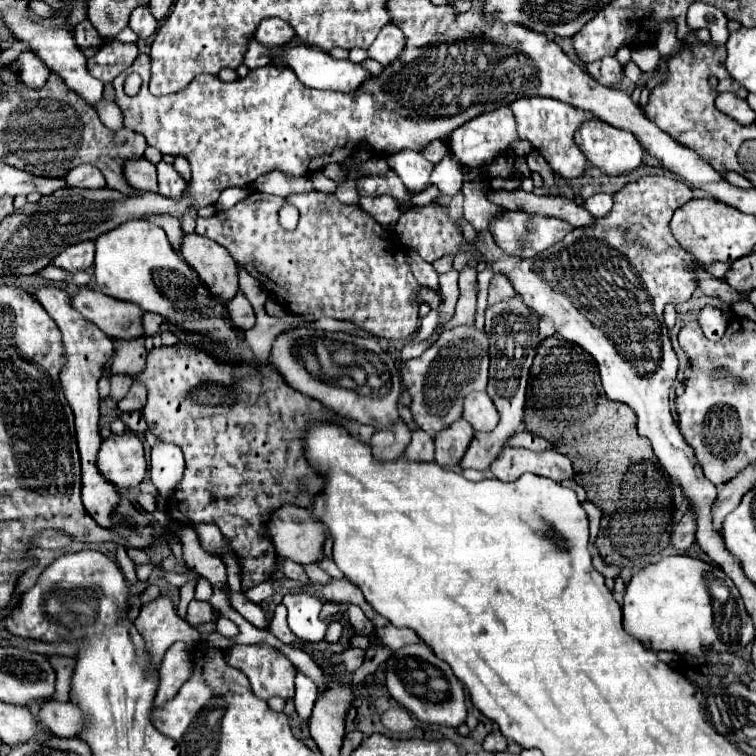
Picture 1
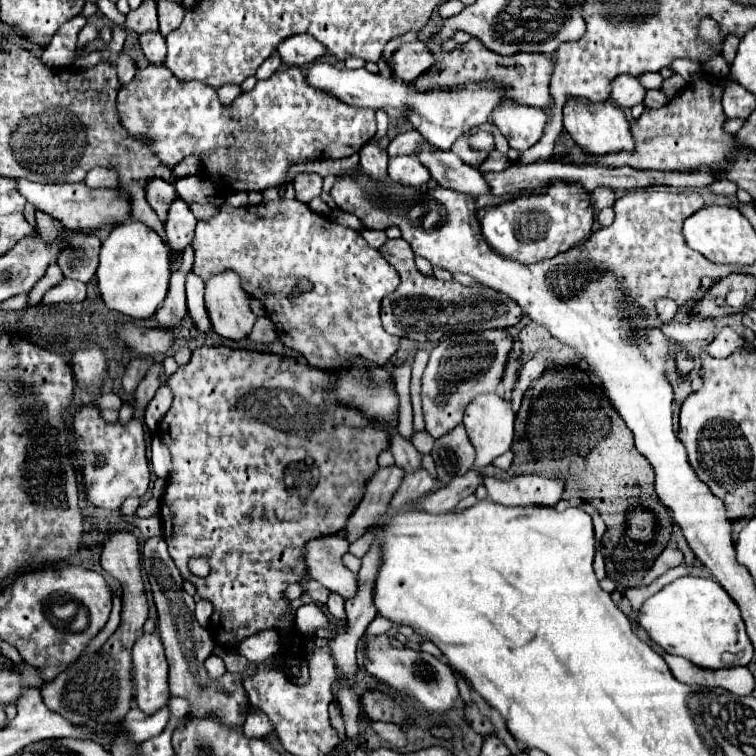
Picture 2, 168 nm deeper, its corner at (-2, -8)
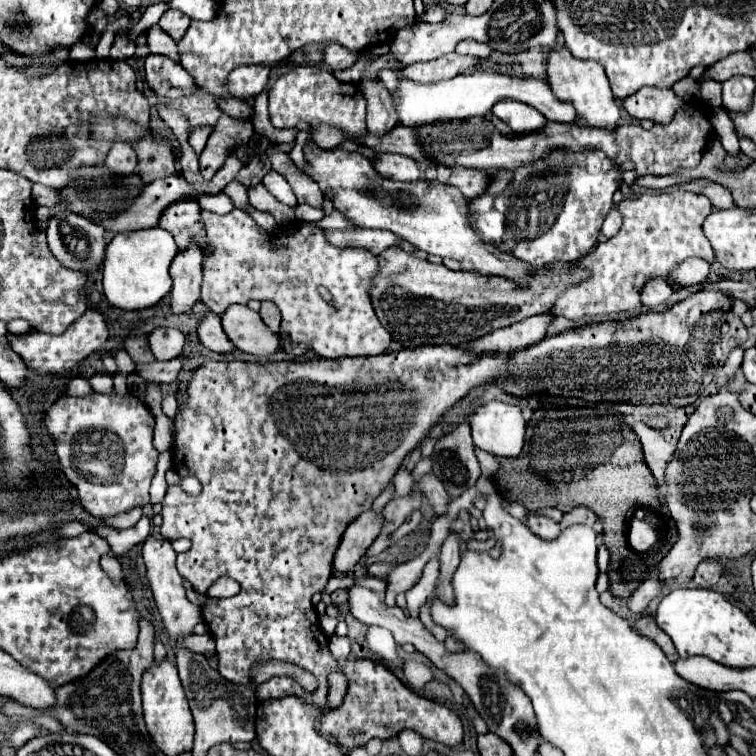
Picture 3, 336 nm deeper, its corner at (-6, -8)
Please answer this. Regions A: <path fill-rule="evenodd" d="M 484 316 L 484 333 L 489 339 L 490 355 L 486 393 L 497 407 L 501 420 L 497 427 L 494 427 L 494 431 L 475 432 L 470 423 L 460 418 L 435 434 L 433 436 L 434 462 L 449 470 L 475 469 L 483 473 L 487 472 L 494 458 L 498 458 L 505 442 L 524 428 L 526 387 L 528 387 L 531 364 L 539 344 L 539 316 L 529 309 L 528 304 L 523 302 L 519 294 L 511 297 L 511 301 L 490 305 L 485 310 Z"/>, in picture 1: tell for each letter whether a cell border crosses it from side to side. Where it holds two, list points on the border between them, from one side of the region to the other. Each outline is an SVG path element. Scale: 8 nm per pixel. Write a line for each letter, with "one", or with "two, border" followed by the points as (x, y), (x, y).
A: two, border (475, 432), (460, 458), (459, 468)

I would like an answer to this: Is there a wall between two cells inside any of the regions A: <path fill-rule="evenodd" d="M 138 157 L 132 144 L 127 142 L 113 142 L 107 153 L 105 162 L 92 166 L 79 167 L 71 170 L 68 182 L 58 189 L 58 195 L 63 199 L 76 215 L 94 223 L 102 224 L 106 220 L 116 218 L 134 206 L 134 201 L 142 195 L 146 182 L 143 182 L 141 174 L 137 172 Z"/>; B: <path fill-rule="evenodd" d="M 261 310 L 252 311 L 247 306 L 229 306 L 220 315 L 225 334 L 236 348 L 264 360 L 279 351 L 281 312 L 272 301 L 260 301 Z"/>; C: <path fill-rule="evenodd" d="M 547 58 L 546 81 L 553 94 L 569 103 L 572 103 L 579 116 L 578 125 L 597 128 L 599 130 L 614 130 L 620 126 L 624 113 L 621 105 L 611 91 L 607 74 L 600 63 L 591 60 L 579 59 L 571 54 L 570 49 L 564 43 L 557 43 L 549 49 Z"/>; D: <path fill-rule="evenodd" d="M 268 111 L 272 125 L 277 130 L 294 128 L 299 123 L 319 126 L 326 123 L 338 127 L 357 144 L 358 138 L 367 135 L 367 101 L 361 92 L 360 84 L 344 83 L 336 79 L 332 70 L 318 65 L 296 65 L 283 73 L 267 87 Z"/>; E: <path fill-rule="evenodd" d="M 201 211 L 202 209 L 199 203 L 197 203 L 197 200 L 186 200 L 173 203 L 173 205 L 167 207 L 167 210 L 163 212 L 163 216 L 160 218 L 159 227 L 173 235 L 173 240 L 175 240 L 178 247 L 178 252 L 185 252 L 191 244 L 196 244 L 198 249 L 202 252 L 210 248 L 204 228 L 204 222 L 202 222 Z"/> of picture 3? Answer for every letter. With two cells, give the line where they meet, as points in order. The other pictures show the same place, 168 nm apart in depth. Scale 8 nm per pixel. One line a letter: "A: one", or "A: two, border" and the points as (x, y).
A: two, border (103, 163), (111, 170), (123, 174), (136, 171)
B: two, border (259, 312), (260, 318), (277, 333)
C: one
D: one
E: one

